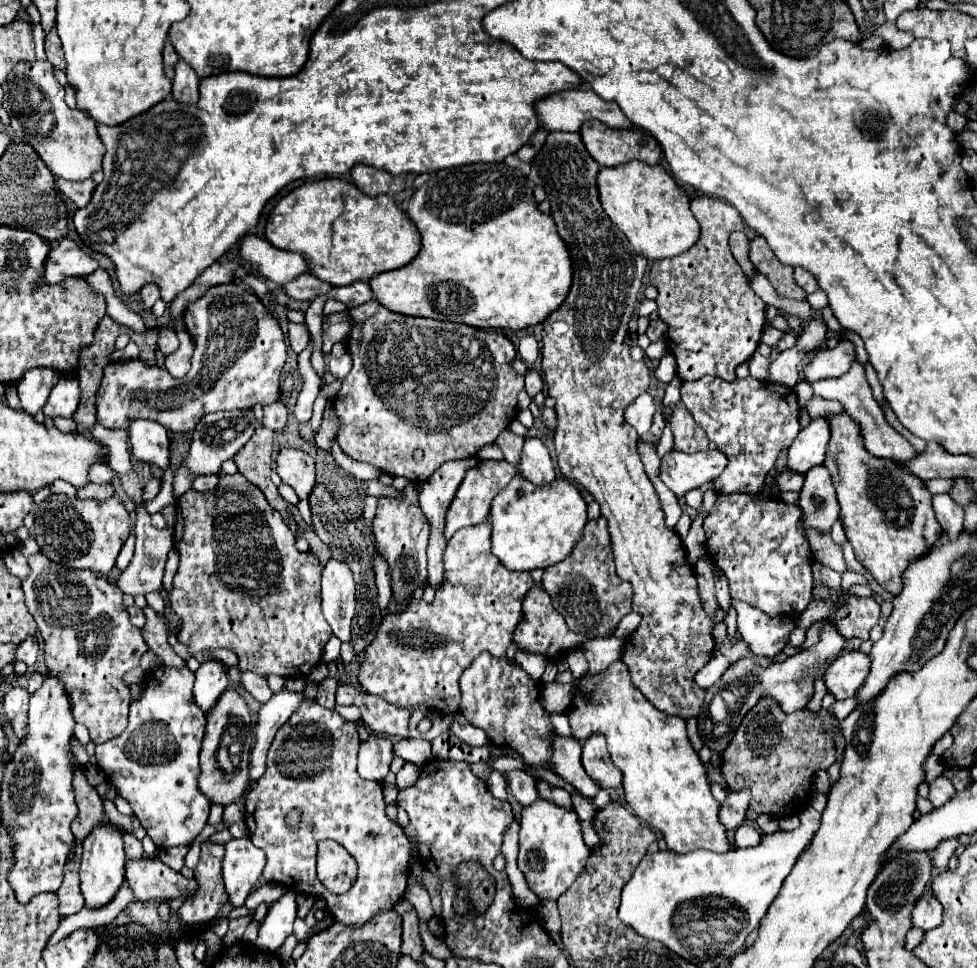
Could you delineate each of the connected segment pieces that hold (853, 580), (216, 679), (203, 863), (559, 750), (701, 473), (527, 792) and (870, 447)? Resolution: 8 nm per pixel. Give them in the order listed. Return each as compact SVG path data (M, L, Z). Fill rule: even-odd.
M844 572L841 576L841 586L844 589L849 589L854 584L860 584L864 586L868 586L868 582L864 576L854 576L853 572Z
M204 662L196 670L196 682L194 682L194 702L200 710L208 712L218 702L222 692L228 688L228 674L226 666L220 662Z
M222 844L200 846L200 862L196 866L196 880L200 890L192 900L186 900L178 912L180 924L184 928L210 922L220 914L222 906L228 902L228 894L222 882L222 860L224 860Z
M552 734L552 756L546 768L564 778L580 794L594 796L600 788L596 786L596 782L592 782L592 778L588 778L588 774L584 774L580 756L582 756L582 746L578 740Z
M672 450L662 458L660 478L678 498L684 498L688 490L716 480L726 464L728 458L720 450L702 450L696 454Z
M512 770L512 772L508 772L508 786L510 786L512 796L522 806L530 806L532 802L538 800L536 780L528 772L524 772L524 770Z
M854 362L852 364L852 370L848 374L844 374L844 376L824 378L824 380L818 380L818 382L812 382L812 390L814 390L814 396L820 396L824 400L838 400L844 406L844 412L852 420L856 420L858 426L860 426L860 434L862 434L862 440L864 440L864 448L870 454L874 454L876 458L890 458L890 460L910 458L916 452L912 448L912 444L886 422L884 412L878 406L878 402L874 400L872 390L870 390L870 384L866 382L864 368L858 362Z

